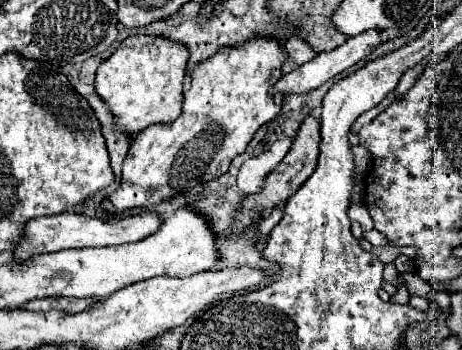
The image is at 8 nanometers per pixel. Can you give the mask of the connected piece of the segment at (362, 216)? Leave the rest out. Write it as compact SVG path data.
M351 204L349 206L349 218L357 220L363 230L373 228L373 220L371 220L371 216L369 216L369 212L367 212L367 208L363 204Z

